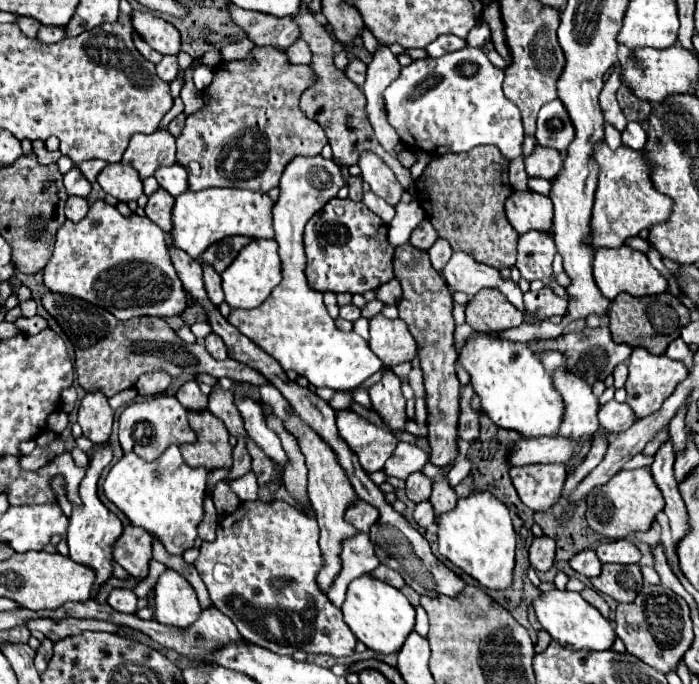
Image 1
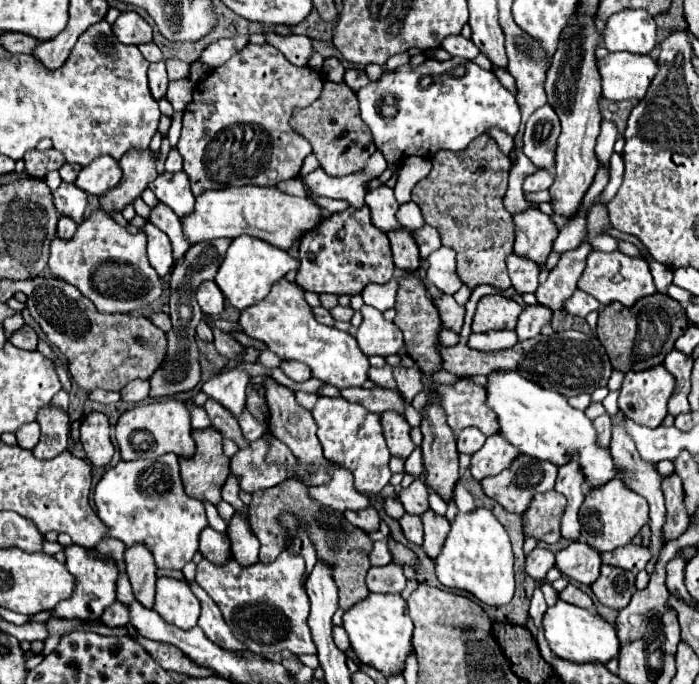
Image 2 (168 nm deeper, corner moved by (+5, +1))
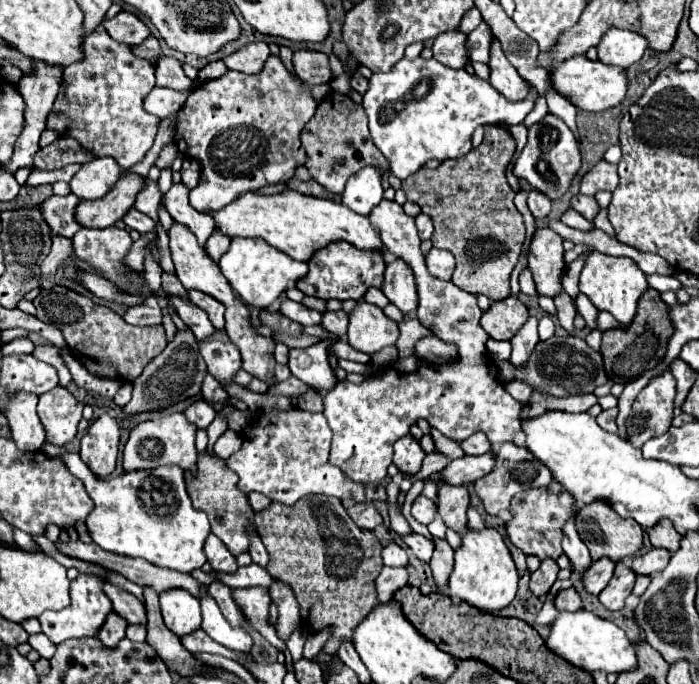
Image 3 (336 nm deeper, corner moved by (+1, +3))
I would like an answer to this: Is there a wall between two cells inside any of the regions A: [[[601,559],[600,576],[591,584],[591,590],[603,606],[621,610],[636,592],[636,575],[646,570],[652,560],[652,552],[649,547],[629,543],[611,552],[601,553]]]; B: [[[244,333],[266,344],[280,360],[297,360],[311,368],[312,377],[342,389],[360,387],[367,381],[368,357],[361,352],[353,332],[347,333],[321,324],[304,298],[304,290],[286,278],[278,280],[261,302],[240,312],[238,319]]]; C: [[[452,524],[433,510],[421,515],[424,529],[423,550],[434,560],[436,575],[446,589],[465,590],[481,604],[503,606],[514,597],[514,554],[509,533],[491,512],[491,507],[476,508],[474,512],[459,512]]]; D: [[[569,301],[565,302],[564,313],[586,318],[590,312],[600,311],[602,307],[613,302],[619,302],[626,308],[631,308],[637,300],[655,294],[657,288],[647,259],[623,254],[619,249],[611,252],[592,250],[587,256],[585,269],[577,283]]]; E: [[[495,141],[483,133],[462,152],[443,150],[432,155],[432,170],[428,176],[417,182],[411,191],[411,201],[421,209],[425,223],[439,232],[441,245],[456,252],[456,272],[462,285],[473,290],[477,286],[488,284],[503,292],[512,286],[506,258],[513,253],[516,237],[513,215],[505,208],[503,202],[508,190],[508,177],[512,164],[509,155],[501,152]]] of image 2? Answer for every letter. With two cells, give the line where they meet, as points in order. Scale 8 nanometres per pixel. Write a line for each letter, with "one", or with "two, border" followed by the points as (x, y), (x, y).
A: two, border (602, 564), (614, 565), (636, 574)
B: one
C: two, border (450, 524), (440, 552), (434, 561)
D: two, border (578, 290), (580, 289), (592, 295), (602, 306)
E: one

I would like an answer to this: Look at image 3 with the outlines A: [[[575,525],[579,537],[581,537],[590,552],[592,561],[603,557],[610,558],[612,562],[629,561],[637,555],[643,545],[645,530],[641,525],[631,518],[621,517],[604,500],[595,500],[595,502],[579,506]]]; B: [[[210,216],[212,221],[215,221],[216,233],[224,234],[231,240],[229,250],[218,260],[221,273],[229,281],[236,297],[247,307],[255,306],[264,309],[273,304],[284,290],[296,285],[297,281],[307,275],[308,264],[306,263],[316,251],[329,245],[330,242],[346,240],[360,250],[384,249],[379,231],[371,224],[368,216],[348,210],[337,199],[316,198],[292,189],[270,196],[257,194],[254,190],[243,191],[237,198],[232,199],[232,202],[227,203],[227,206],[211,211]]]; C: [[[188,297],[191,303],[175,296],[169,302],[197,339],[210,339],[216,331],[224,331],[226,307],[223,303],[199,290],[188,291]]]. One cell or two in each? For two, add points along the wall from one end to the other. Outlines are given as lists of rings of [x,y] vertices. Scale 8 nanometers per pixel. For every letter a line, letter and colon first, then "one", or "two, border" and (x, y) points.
A: one
B: two, border (230, 239), (233, 236), (259, 237), (305, 263)
C: two, border (191, 303), (200, 307), (207, 314), (208, 319), (216, 330)

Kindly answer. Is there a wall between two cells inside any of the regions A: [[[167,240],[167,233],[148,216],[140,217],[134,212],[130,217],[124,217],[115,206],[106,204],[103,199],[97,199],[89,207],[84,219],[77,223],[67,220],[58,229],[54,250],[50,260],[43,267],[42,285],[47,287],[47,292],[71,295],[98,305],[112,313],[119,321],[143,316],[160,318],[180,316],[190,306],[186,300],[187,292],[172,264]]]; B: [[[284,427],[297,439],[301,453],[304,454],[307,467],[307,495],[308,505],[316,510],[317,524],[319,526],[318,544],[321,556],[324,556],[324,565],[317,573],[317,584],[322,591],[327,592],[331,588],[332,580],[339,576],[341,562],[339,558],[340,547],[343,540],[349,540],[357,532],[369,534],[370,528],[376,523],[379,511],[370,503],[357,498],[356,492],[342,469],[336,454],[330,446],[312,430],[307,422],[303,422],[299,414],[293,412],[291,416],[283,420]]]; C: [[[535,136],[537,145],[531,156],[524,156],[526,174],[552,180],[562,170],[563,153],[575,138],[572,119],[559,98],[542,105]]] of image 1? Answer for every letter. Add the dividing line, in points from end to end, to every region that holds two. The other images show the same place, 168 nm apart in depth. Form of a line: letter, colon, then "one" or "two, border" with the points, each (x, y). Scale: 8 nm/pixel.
A: one
B: two, border (357, 499), (343, 512), (343, 518), (357, 531)
C: two, border (537, 144), (553, 147), (562, 153)

